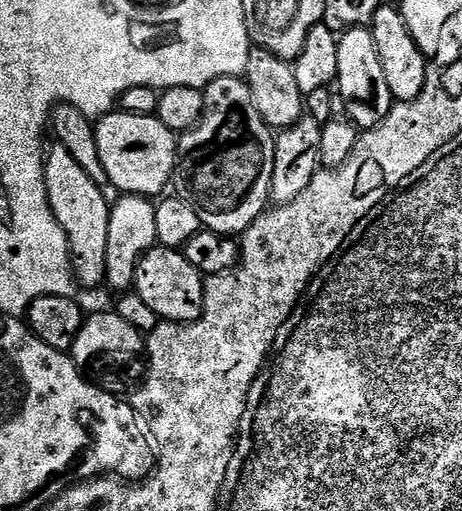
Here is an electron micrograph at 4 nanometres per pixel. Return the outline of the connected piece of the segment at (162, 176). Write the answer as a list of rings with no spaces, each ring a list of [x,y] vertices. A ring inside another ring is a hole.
[[[113,110],[107,116],[99,117],[96,137],[98,154],[108,175],[107,181],[116,186],[122,194],[156,198],[165,191],[164,187],[169,187],[172,171],[176,168],[178,136],[166,126],[162,126],[156,115],[139,116]]]

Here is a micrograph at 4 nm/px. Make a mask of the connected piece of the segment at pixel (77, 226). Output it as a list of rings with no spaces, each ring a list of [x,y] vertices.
[[[53,143],[47,149],[44,161],[44,185],[48,195],[48,205],[58,218],[58,226],[68,239],[68,249],[72,255],[72,275],[81,289],[96,288],[105,283],[106,274],[106,234],[110,230],[109,207],[102,198],[100,185],[94,183],[90,174],[74,162],[66,146]]]

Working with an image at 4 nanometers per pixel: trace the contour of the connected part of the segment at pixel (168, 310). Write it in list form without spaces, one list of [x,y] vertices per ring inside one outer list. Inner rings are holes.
[[[157,246],[138,262],[134,291],[161,321],[195,324],[200,318],[200,309],[204,306],[204,282],[205,277],[194,266],[190,266],[183,251]]]

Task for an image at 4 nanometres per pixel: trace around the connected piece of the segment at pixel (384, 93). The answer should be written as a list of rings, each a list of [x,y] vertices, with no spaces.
[[[371,27],[346,28],[338,36],[338,74],[335,87],[338,100],[344,103],[343,115],[357,129],[367,130],[378,126],[390,114],[394,103],[386,73],[382,71],[382,58],[378,58],[378,46],[374,46]]]

